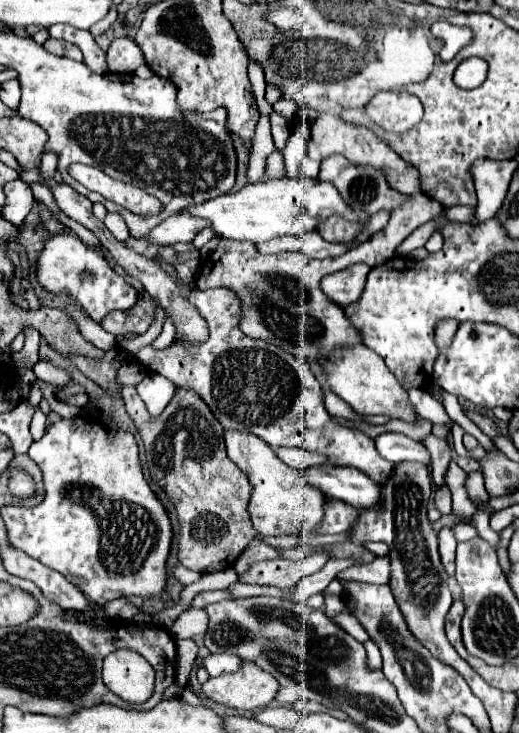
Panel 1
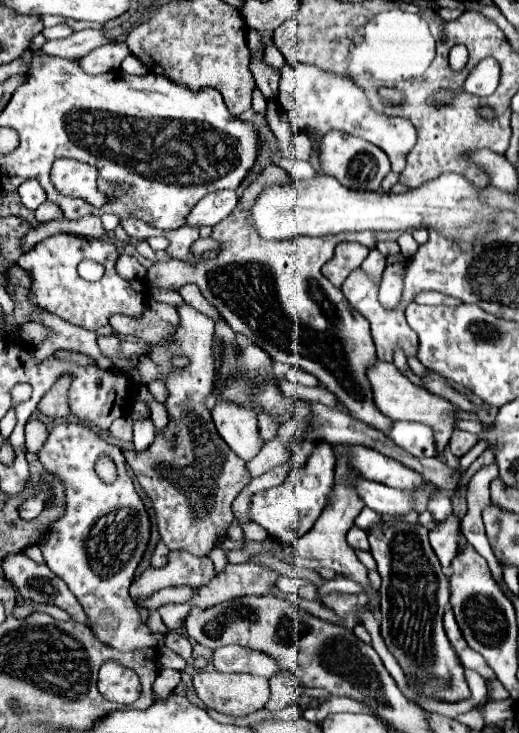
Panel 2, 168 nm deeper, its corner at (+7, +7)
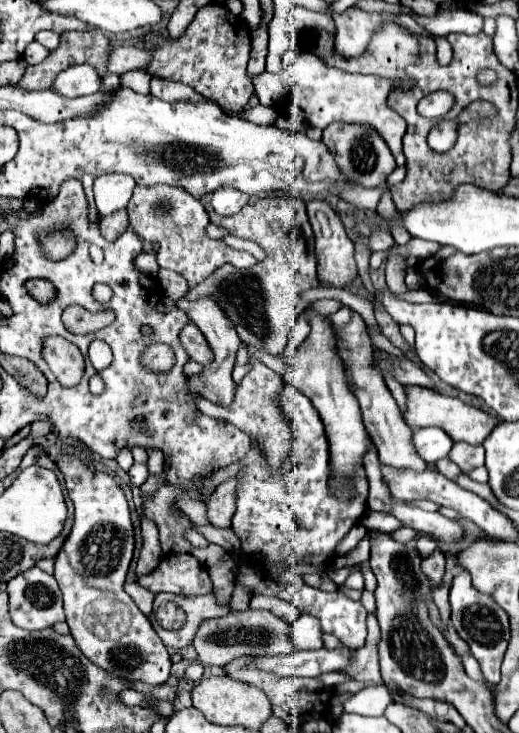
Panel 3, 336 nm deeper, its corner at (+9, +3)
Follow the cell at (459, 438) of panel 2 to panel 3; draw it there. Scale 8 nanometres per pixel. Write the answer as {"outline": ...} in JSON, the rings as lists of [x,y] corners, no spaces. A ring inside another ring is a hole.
{"outline":[[[456,442],[454,448],[450,450],[450,456],[448,456],[464,474],[468,474],[470,470],[478,468],[484,464],[484,452],[482,452],[482,446],[472,446],[472,444],[466,444],[466,442]]]}

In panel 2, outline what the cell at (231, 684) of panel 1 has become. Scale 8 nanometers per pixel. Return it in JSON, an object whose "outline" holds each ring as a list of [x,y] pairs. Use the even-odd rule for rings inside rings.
{"outline":[[[198,670],[192,674],[192,684],[196,688],[196,694],[200,700],[222,714],[230,716],[248,716],[268,702],[270,688],[268,688],[268,678],[264,676],[252,676],[252,674],[224,674],[224,672],[208,672],[208,670]]]}

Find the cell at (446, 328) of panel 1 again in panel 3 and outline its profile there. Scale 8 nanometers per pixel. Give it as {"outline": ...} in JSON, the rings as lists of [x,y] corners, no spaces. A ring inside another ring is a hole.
{"outline":[[[396,254],[388,256],[388,260],[386,260],[386,284],[394,294],[408,292],[404,286],[404,280],[402,280],[402,266],[406,266],[404,258],[398,258]]]}

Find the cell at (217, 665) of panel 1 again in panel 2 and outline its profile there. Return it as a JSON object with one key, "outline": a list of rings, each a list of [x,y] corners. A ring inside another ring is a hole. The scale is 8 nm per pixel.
{"outline":[[[238,644],[216,648],[212,652],[212,666],[218,672],[248,672],[264,678],[272,678],[276,674],[276,662],[270,656],[252,652]]]}

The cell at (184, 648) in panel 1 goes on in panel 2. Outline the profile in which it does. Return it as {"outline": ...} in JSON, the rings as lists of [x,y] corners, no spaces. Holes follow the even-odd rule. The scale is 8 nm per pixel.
{"outline":[[[166,668],[158,674],[156,682],[154,682],[154,696],[156,698],[164,698],[168,696],[168,692],[172,692],[176,686],[180,684],[180,672],[178,670],[172,670],[172,668]]]}

